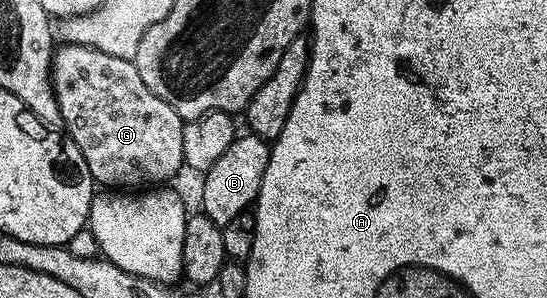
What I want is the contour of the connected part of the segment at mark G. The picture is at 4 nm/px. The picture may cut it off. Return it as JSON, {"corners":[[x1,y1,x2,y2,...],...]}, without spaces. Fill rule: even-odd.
{"corners":[[60,44,55,58,50,58,51,85,55,89,57,107,61,111,61,125,66,136,71,138,81,151,85,163,89,163,91,178,96,186,106,187,111,191,135,191,140,187,159,187,184,168,183,134,184,119,161,99,141,79,134,60,126,61,117,55,105,55,84,45]]}

